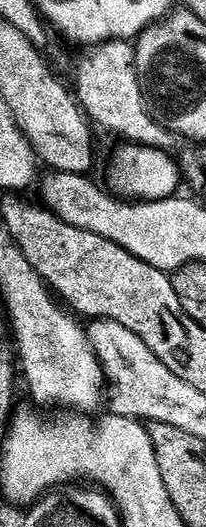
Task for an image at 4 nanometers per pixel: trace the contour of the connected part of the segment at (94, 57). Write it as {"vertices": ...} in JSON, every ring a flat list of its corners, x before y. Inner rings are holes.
{"vertices":[[129,40,103,41,100,45,87,48,74,69,73,92,95,126,103,125,130,143,173,150,175,134,155,121,147,106,142,85,138,82,138,69,134,65,134,50,135,46]]}

